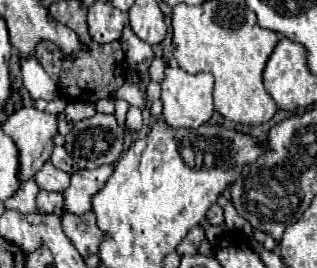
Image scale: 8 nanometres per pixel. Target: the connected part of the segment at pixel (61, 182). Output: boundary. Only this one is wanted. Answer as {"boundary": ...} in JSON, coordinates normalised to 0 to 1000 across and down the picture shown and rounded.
{"boundary":[[[139,608],[139,623],[107,653],[114,683],[139,713],[177,713],[196,720],[221,690],[221,653],[177,631],[164,608]]]}

